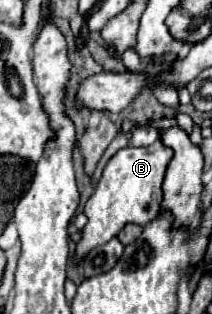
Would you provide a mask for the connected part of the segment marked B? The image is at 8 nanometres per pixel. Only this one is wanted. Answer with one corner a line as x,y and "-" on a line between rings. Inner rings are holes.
157,140
147,148
127,146
109,160
93,196
87,200
83,208
83,214
87,216
87,224
83,226
81,240
77,242
75,248
75,264
79,264
93,248
117,236
125,224
145,226
147,222
157,218
163,200
161,184
171,156
173,152
169,152
169,148
165,148
161,140

